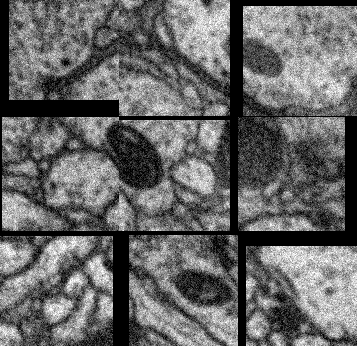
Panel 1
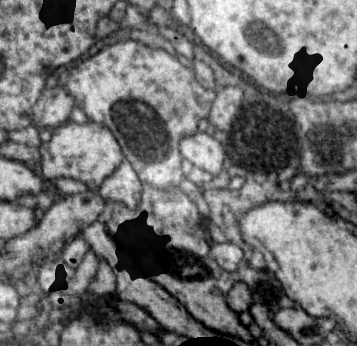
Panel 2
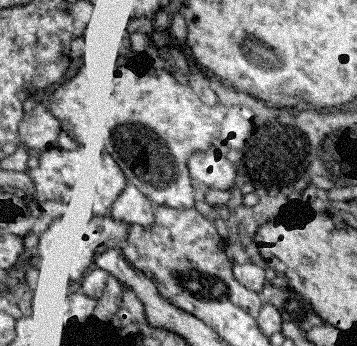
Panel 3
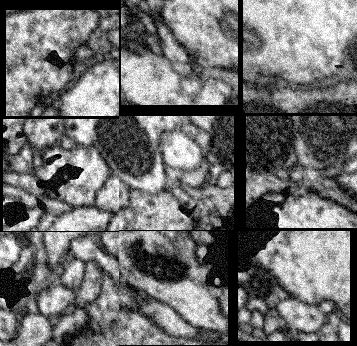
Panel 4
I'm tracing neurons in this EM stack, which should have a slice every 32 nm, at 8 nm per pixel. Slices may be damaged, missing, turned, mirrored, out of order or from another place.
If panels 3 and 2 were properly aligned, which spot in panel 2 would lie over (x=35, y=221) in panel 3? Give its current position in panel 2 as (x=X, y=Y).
(x=43, y=194)

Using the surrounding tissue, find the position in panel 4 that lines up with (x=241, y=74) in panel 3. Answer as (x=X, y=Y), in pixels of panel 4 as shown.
(x=219, y=48)

